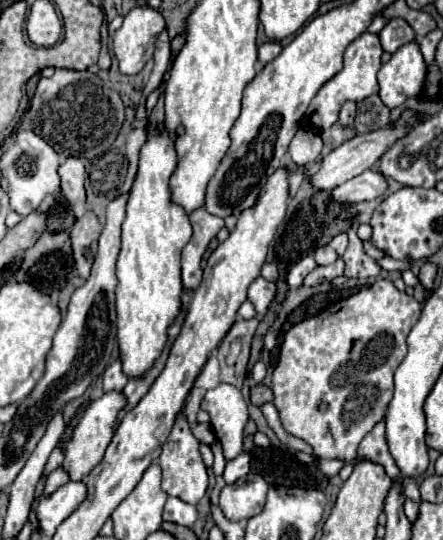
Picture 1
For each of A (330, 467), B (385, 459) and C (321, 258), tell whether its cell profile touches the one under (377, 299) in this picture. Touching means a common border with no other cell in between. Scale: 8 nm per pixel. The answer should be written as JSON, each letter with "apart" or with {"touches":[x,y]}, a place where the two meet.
{"A":{"touches":[332,459]},"B":{"touches":[365,436]},"C":"apart"}

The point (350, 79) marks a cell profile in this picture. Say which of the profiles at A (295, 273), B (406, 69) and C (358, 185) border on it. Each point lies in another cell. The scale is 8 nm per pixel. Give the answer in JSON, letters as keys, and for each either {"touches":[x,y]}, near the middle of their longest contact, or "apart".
{"A":"apart","B":{"touches":[377,79]},"C":"apart"}

